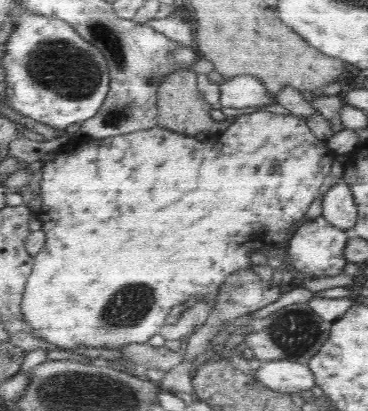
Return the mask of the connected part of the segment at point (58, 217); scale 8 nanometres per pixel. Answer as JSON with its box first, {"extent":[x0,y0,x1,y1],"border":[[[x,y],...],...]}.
{"extent":[21,108,351,349],"border":[[[264,108],[258,109],[254,113],[250,113],[249,115],[238,116],[233,119],[230,127],[226,129],[226,131],[222,132],[220,138],[218,138],[217,143],[203,143],[202,141],[197,141],[194,136],[186,136],[180,132],[172,132],[170,130],[166,130],[165,128],[160,127],[152,127],[150,130],[144,131],[136,131],[127,135],[118,135],[118,137],[112,137],[112,139],[96,139],[90,138],[89,136],[79,136],[78,141],[74,141],[74,143],[70,143],[64,149],[60,149],[56,151],[56,157],[53,160],[46,161],[41,163],[42,165],[42,180],[40,181],[40,191],[41,191],[41,209],[36,213],[36,216],[41,221],[41,230],[30,231],[25,239],[25,248],[28,251],[28,255],[33,257],[33,268],[30,272],[29,278],[27,279],[22,301],[21,301],[21,312],[23,315],[23,320],[31,327],[31,335],[34,337],[39,337],[39,339],[43,339],[48,343],[52,343],[52,345],[56,345],[56,347],[60,347],[60,349],[80,349],[80,347],[100,347],[100,349],[116,349],[116,347],[122,347],[122,345],[128,345],[128,343],[147,343],[152,337],[152,335],[158,334],[158,329],[164,325],[164,321],[166,317],[169,315],[169,311],[178,305],[182,305],[184,302],[188,301],[190,297],[196,297],[198,302],[204,300],[210,304],[210,309],[215,306],[215,301],[217,297],[217,293],[221,290],[221,285],[225,282],[226,277],[228,277],[231,273],[234,273],[238,270],[250,270],[254,265],[250,263],[250,257],[252,254],[258,252],[267,254],[274,252],[278,254],[279,258],[286,261],[286,257],[290,257],[287,262],[289,262],[298,273],[304,273],[304,275],[309,275],[311,278],[316,277],[334,277],[335,275],[340,275],[342,271],[344,271],[344,267],[346,267],[346,263],[349,261],[344,258],[344,249],[346,247],[346,243],[351,236],[350,232],[347,230],[343,230],[342,228],[334,227],[331,223],[326,221],[325,217],[318,216],[313,220],[309,220],[306,223],[302,224],[302,227],[298,227],[298,231],[294,233],[294,237],[292,237],[292,241],[290,241],[290,255],[284,255],[284,251],[280,249],[280,247],[274,247],[274,245],[284,245],[284,241],[286,241],[286,231],[288,231],[288,227],[294,223],[294,221],[298,221],[298,219],[302,219],[310,204],[316,197],[318,196],[318,189],[320,189],[320,185],[322,185],[322,181],[329,177],[330,174],[330,166],[332,161],[336,157],[336,153],[332,152],[327,145],[327,141],[320,141],[320,139],[316,138],[312,131],[308,128],[306,124],[306,120],[300,118],[299,116],[291,115],[287,112],[281,111],[280,109],[274,108]]]}

